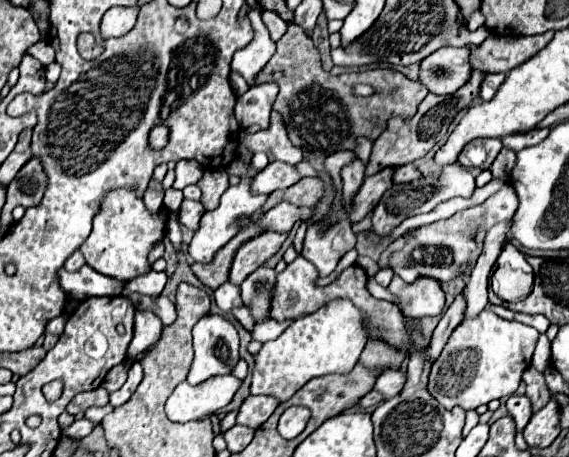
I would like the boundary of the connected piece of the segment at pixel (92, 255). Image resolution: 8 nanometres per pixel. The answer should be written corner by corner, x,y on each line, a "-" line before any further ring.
134,187
114,189
102,201
102,207
92,221
92,233
82,243
80,251
86,257
86,263
94,271
98,271
106,277
130,279
130,277
144,275
150,271
148,253
166,235
166,221
168,221
168,209
150,213
146,209
142,197
134,191

